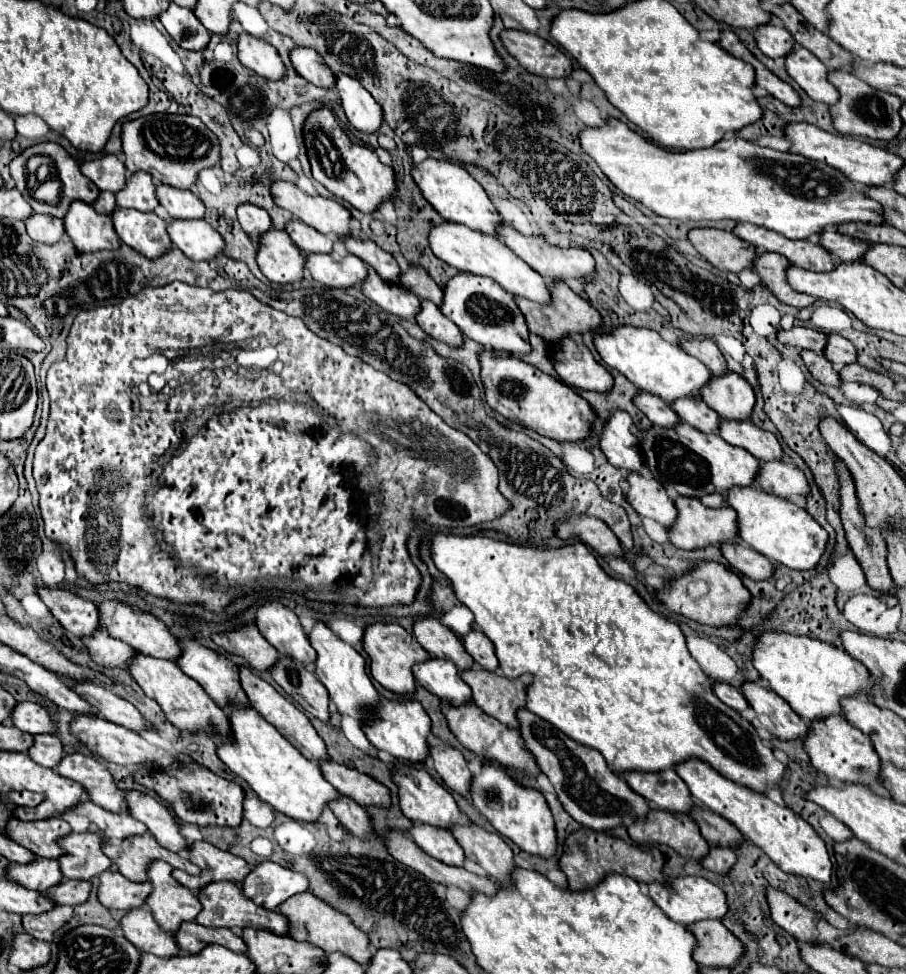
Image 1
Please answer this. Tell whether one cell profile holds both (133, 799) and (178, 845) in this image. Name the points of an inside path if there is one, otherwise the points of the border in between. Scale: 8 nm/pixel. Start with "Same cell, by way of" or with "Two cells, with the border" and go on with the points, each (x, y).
Same cell, by way of (147, 819)

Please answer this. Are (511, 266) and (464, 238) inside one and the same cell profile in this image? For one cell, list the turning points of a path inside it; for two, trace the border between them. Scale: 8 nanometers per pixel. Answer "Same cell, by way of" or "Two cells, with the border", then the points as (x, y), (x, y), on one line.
Same cell, by way of (505, 266)

